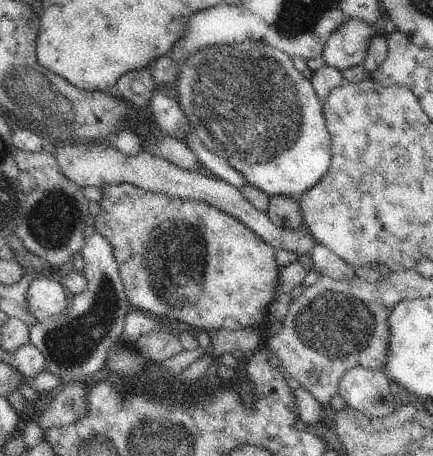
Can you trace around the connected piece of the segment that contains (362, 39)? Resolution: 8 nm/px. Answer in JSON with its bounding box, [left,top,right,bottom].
[321,17,386,72]

